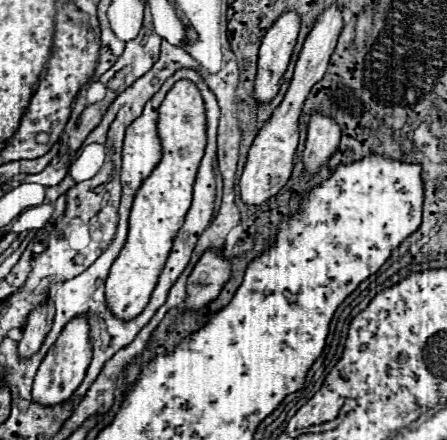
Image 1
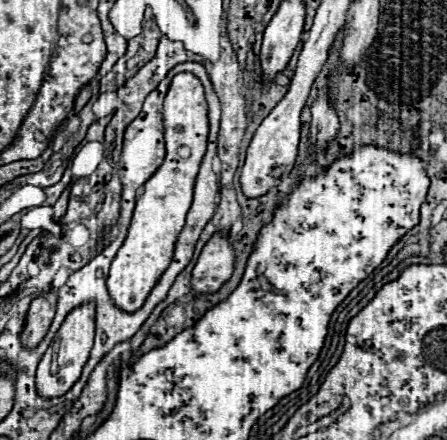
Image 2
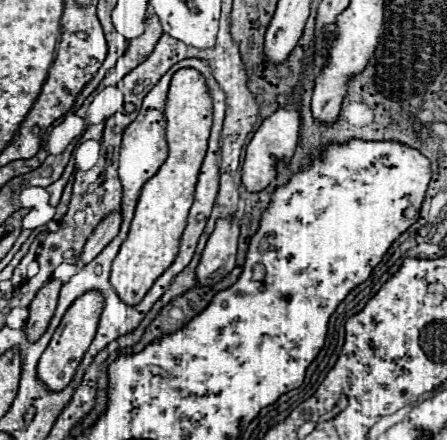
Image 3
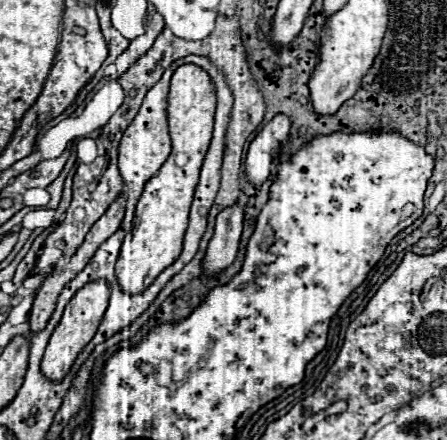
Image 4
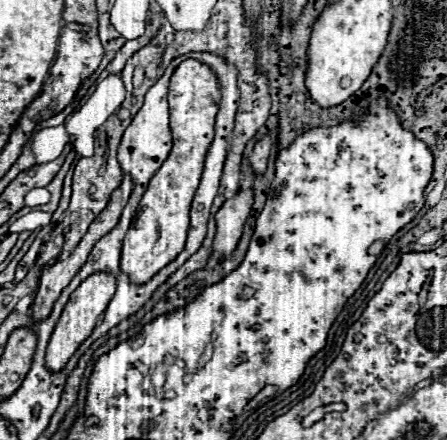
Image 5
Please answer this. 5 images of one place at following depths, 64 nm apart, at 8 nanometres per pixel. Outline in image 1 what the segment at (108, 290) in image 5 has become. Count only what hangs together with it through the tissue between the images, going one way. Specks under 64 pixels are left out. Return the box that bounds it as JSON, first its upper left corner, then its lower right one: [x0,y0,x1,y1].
[32,318,92,406]

